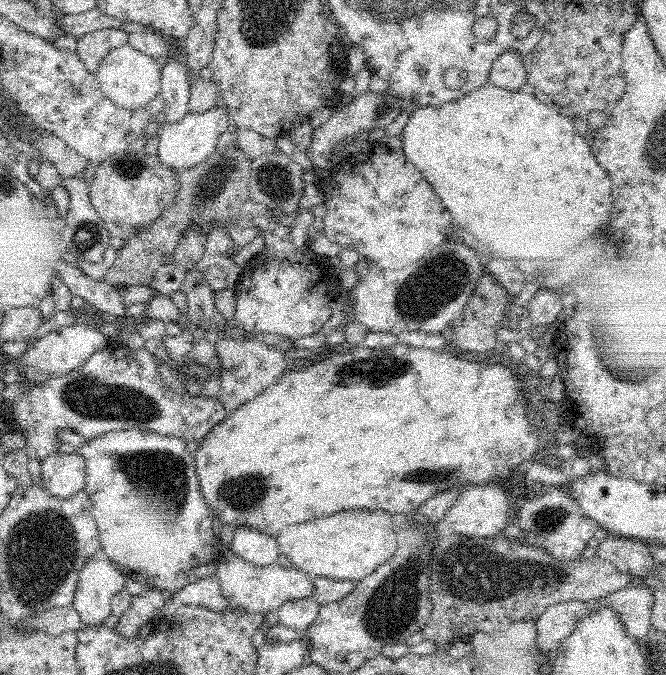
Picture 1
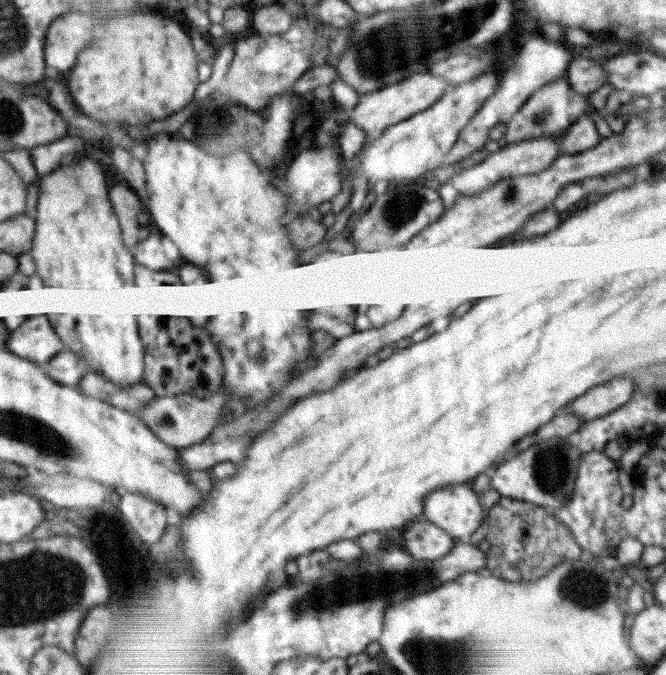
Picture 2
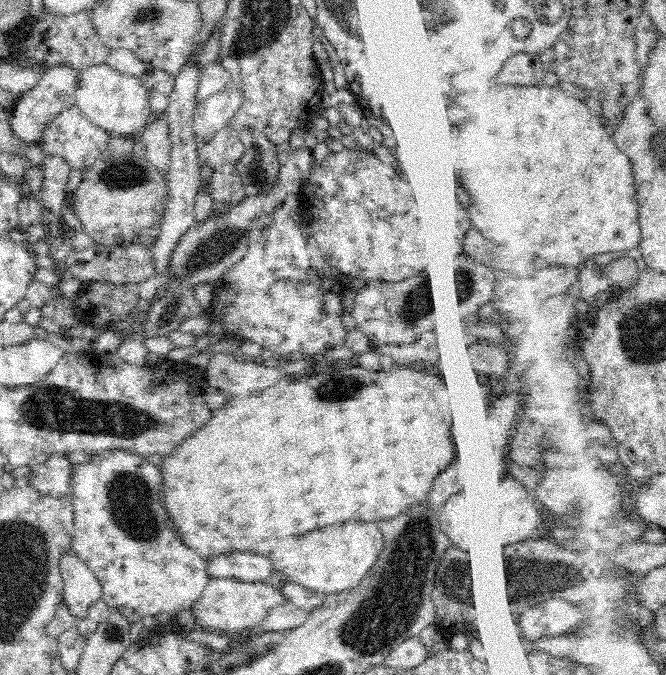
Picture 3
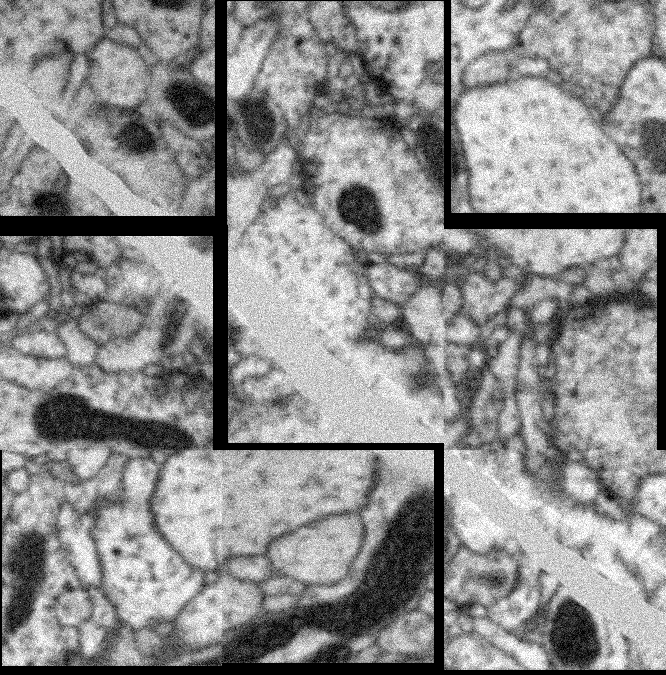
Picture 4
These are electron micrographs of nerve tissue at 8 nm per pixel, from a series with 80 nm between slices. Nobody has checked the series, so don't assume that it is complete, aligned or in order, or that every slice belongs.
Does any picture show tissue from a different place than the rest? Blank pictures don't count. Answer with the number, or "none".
2

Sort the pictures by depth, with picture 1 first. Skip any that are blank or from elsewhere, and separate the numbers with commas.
1, 3, 4

